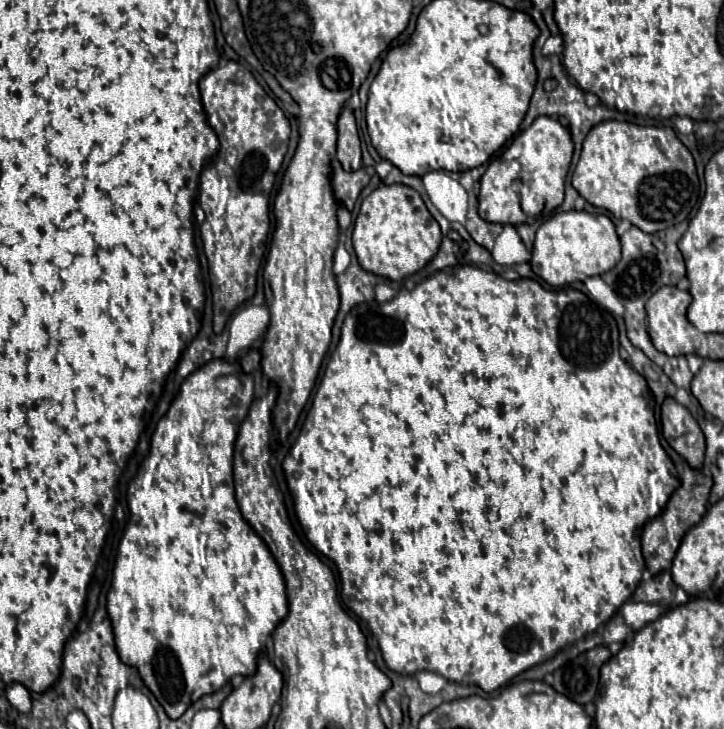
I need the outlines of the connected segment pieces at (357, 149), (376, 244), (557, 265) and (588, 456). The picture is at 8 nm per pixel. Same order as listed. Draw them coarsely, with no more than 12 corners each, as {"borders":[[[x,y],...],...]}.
{"borders":[[[353,111],[337,119],[337,161],[345,171],[361,167],[361,143]],[[401,183],[363,199],[353,247],[365,271],[423,269],[441,229]],[[607,215],[547,219],[531,267],[561,287],[611,271],[621,259]],[[577,289],[349,311],[283,461],[401,675],[607,623],[679,487]]]}

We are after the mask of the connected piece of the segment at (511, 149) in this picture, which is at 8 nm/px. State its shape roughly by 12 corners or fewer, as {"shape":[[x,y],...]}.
{"shape":[[535,119],[483,173],[479,215],[533,223],[563,203],[573,141]]}

